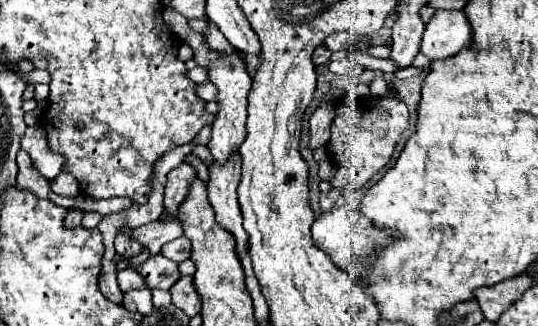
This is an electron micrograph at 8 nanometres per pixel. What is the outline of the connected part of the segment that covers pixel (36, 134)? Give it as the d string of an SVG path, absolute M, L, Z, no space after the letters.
M42 124L26 128L26 136L20 140L20 148L30 154L36 170L44 178L56 178L64 170L64 156L50 150L46 140L46 130Z

